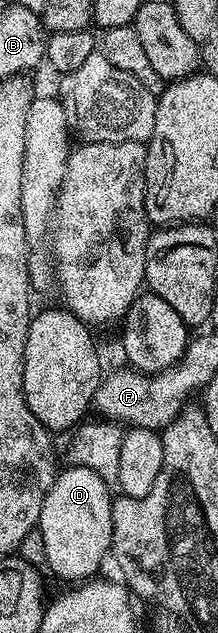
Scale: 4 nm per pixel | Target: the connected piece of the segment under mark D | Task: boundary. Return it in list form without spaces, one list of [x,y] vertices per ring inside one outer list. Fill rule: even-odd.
[[[65,466],[63,470],[56,476],[56,480],[52,482],[52,488],[46,493],[46,501],[42,501],[42,513],[40,514],[40,522],[38,529],[42,533],[42,542],[46,544],[46,567],[47,570],[52,570],[60,579],[76,579],[72,581],[87,581],[97,574],[96,571],[103,565],[104,559],[109,558],[112,550],[112,500],[114,498],[109,484],[102,481],[102,477],[98,477],[98,473],[94,473],[94,469],[86,469],[85,467],[70,467]]]

